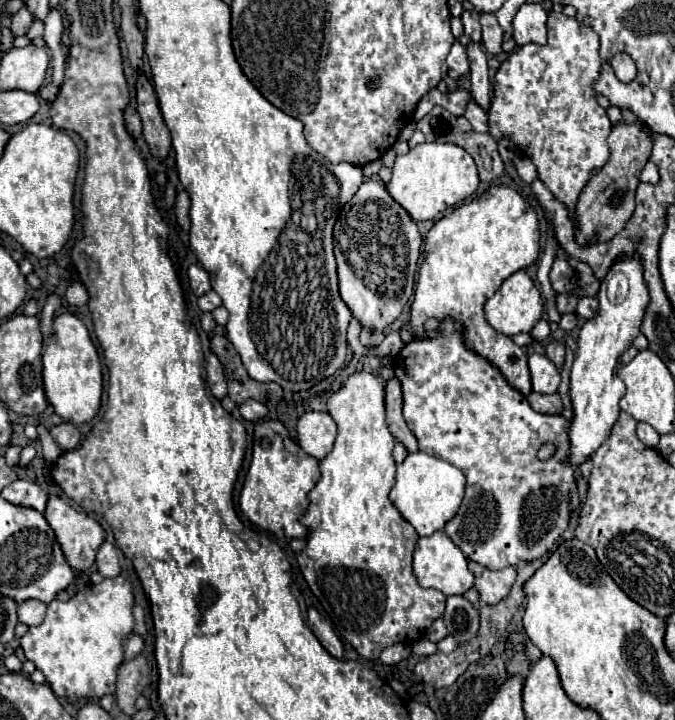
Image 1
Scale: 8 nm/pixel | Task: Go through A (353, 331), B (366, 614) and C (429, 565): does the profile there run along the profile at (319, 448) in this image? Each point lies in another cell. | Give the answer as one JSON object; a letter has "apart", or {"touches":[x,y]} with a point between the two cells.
{"A":"apart","B":{"touches":[335,435]},"C":"apart"}

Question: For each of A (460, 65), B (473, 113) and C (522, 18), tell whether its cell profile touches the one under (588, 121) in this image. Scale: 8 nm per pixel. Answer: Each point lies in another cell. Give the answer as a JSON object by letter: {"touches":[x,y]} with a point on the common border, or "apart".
{"A":"apart","B":{"touches":[487,121]},"C":{"touches":[547,35]}}

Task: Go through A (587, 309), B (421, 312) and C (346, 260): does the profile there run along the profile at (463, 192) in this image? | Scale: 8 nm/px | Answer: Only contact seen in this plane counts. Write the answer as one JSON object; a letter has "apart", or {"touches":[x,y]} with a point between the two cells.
{"A":"apart","B":{"touches":[464,200]},"C":{"touches":[399,204]}}

